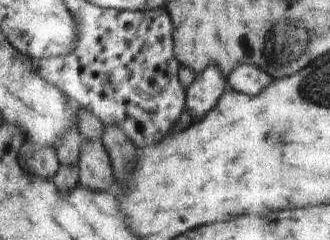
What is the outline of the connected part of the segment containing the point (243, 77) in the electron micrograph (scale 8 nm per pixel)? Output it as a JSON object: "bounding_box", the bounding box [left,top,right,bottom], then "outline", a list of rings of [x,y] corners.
{"bounding_box":[226,64,272,96],"outline":[[[250,64],[236,65],[226,78],[229,89],[247,96],[259,94],[272,81],[263,69]]]}

